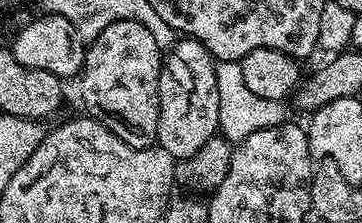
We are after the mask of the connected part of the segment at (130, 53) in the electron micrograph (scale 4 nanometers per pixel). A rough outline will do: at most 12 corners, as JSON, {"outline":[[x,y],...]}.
{"outline":[[117,21],[89,42],[85,116],[128,147],[158,139],[163,50]]}

